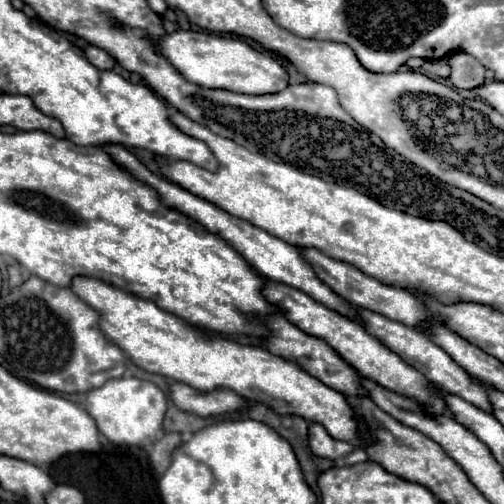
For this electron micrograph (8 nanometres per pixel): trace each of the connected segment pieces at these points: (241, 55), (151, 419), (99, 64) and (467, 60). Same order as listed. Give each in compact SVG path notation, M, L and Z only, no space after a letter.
M175 31L165 35L157 47L171 65L187 79L209 89L227 89L245 95L279 93L289 85L287 69L267 51L257 51L239 37L221 37L201 31Z
M137 377L111 379L99 389L87 393L87 413L95 419L99 431L115 445L145 447L153 445L163 431L163 419L167 413L165 393L151 381Z
M89 45L83 53L89 59L89 63L93 63L97 69L113 69L113 65L115 65L115 61L111 59L109 53L105 53L103 49L97 49L93 45Z
M455 53L449 57L451 77L449 81L459 89L473 89L483 85L485 81L485 67L467 53Z

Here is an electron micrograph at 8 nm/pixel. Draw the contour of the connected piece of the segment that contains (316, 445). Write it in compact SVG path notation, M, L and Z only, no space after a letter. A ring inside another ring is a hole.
M317 423L309 425L309 447L317 457L325 457L325 459L341 459L355 449L347 441L337 441L329 437L325 427Z

